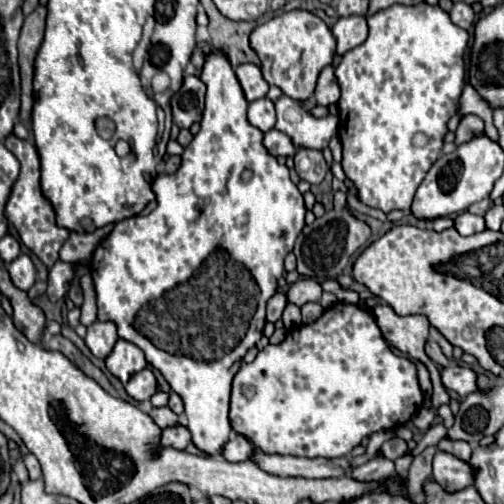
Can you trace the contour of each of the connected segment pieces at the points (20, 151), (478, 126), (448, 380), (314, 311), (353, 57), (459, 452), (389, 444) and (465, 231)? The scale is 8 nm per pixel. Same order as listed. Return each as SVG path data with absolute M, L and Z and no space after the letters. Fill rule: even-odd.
M9 136L5 140L5 146L15 154L15 158L21 162L21 174L9 194L9 200L5 204L5 216L7 220L17 228L23 244L47 266L51 268L57 260L59 260L59 250L63 246L63 242L69 236L67 228L59 228L55 222L55 212L51 202L43 196L41 192L41 162L39 162L39 154L35 150L35 144L29 140L21 140L17 136Z
M465 114L457 126L455 144L467 142L469 138L473 138L473 134L481 134L481 130L485 130L485 122L475 114Z
M447 366L441 370L441 382L447 390L455 390L461 396L467 396L477 390L477 374L467 366Z
M309 302L309 304L301 306L301 314L303 314L303 322L309 324L323 314L323 306L319 302Z
M421 2L417 6L393 4L367 18L369 36L363 44L349 50L341 64L335 68L335 76L341 86L339 106L339 138L343 144L343 172L359 190L359 200L371 208L379 208L385 214L391 210L409 210L413 196L431 164L437 160L443 136L447 132L447 120L457 112L459 96L463 90L465 64L463 52L467 48L469 34L455 26L445 10ZM417 136L425 136L425 144L415 144Z
M447 436L439 440L437 448L443 450L443 452L449 452L449 454L455 454L461 460L469 460L471 454L473 454L473 450L471 450L471 446L467 442L463 442L463 440L451 440Z
M394 437L392 441L389 440L382 445L380 452L384 457L394 461L408 452L408 446L404 440Z
M461 212L457 218L455 218L455 228L461 236L471 236L471 234L477 234L485 228L485 222L481 216L475 216L471 212Z

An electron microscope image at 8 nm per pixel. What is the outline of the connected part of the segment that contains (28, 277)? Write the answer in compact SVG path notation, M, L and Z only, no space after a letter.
M21 254L19 258L15 258L15 260L9 264L9 274L11 274L13 284L15 284L19 290L29 290L29 288L33 286L33 282L37 280L35 264L31 262L31 258L29 258L27 254Z

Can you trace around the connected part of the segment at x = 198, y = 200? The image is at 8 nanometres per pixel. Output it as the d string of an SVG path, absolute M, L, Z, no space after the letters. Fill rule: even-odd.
M209 54L203 64L203 74L201 74L203 84L207 86L207 98L205 98L205 110L203 110L203 120L201 120L201 130L195 134L191 144L183 152L183 162L179 170L171 176L159 174L153 180L153 192L157 206L145 214L145 216L133 216L127 220L121 220L115 224L113 232L97 246L91 258L91 276L95 282L95 292L97 292L97 308L99 308L99 320L111 320L117 326L119 338L133 342L145 352L147 362L157 368L165 380L169 382L171 390L177 392L183 398L185 404L185 416L187 416L187 428L191 430L193 442L197 448L201 448L205 454L221 454L223 444L229 440L231 434L231 424L229 424L229 394L231 394L231 382L237 372L237 364L241 362L243 354L247 354L249 348L253 348L261 336L263 336L263 326L265 326L265 302L275 294L277 290L277 280L283 276L283 258L293 250L293 244L297 236L301 234L305 226L305 202L303 194L299 188L291 182L289 168L281 166L263 146L263 132L257 130L247 122L247 100L241 90L241 84L237 82L237 76L229 62L221 58L221 54ZM251 170L253 176L251 180L243 180L243 172Z

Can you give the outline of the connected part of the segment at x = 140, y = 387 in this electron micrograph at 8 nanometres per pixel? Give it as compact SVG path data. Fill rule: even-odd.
M149 368L133 374L133 378L125 384L125 390L135 400L151 400L151 396L157 392L157 380Z

